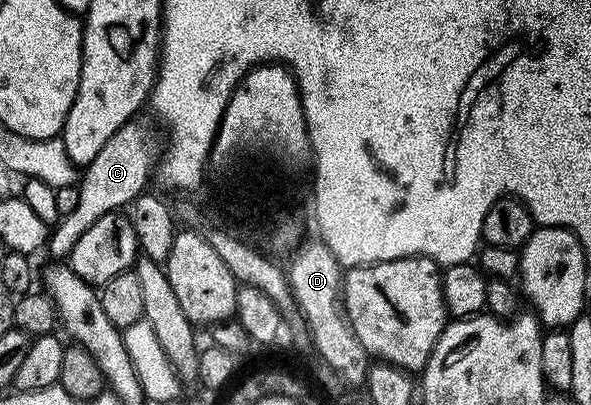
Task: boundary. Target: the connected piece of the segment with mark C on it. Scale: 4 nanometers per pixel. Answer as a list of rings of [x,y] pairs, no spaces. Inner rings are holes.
[[[131,121],[116,129],[116,133],[108,137],[104,149],[100,149],[100,153],[96,153],[96,157],[85,164],[77,184],[80,198],[76,201],[76,210],[61,216],[49,232],[48,252],[51,260],[65,260],[72,249],[76,249],[76,241],[80,241],[80,237],[84,237],[84,233],[88,233],[88,229],[100,221],[100,217],[129,208],[132,200],[147,190],[146,182],[150,175],[152,179],[160,159],[160,143],[158,147],[158,139],[148,124],[138,122]]]

